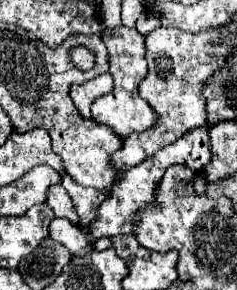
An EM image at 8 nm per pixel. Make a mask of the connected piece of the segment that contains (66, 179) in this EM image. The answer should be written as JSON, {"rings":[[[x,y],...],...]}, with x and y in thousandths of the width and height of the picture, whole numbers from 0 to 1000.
{"rings":[[[262,603],[262,645],[287,659],[287,672],[304,679],[312,693],[312,714],[346,755],[346,783],[363,783],[397,741],[405,741],[405,714],[447,686],[447,672],[414,652],[388,652],[388,645],[346,645],[329,638],[295,603]]]}

